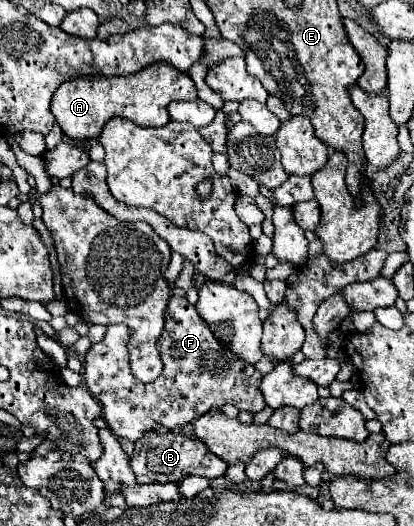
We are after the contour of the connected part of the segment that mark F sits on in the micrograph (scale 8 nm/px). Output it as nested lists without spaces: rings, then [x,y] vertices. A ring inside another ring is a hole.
[[[173,296],[165,308],[165,328],[157,340],[163,372],[151,384],[143,384],[131,376],[121,362],[121,338],[111,340],[111,332],[121,332],[121,326],[107,326],[105,338],[93,344],[85,354],[83,370],[87,390],[103,406],[101,416],[107,422],[107,428],[119,438],[137,442],[141,434],[153,430],[157,422],[175,430],[223,404],[233,404],[245,412],[261,412],[265,408],[259,390],[261,374],[253,366],[245,366],[245,362],[235,362],[233,354],[217,344],[209,326],[205,326],[195,306],[185,298]]]

